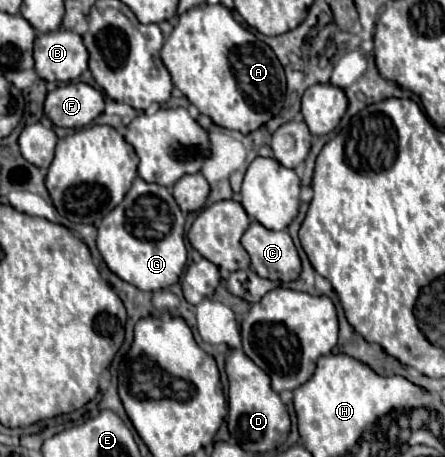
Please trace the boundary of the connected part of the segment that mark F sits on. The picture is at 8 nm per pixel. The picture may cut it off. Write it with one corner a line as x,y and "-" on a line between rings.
67,83
47,93
45,115
57,127
85,127
105,109
103,93
87,83

